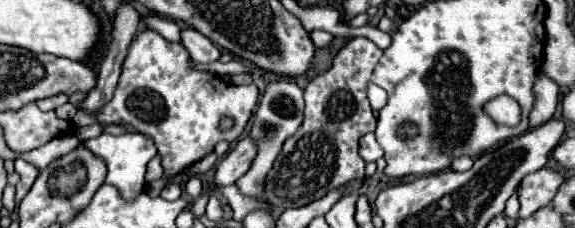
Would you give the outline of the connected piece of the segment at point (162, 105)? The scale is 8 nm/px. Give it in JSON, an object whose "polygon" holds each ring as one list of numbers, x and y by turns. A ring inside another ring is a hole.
{"polygon":[[143,30,129,46,113,100,101,108,95,118,79,110,73,122,77,126,99,122,135,128,137,132,153,138,163,158,165,174,171,176,213,152,213,146,219,140,233,142,249,122,257,98,259,90,255,84,235,86,219,80,219,76,211,72,197,72,191,68,191,58,181,44,173,44,153,30],[223,116,233,120,231,130,219,130]]}

